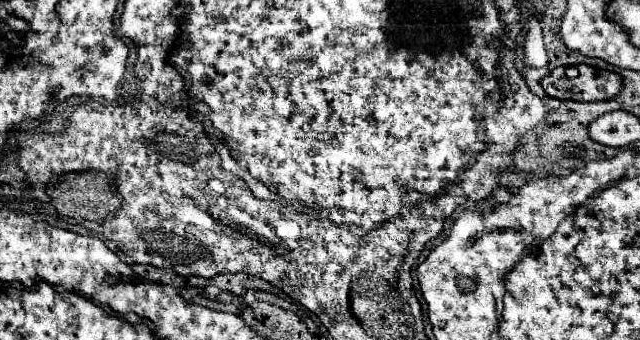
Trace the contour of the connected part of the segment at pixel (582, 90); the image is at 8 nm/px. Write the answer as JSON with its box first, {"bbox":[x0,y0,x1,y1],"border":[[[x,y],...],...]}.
{"bbox":[542,65,622,101],"border":[[[580,65],[576,79],[568,79],[564,73],[564,67],[558,67],[550,71],[542,81],[542,89],[548,97],[560,99],[560,101],[604,101],[612,99],[620,93],[622,83],[620,77],[612,71],[594,69],[590,65]]]}

